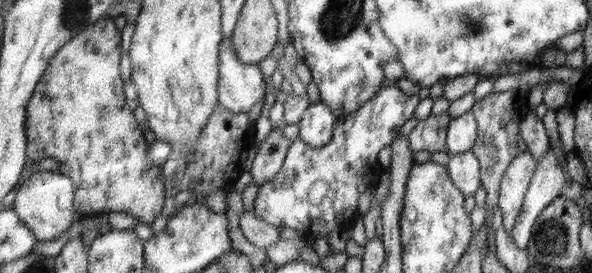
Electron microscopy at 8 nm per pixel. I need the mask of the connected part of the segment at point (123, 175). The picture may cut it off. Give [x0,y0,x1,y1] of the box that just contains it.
[26,17,167,225]

